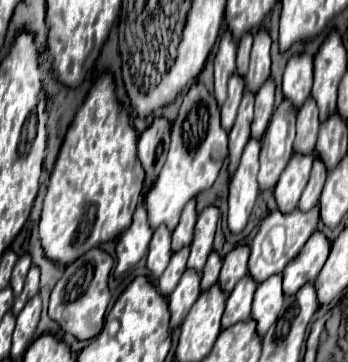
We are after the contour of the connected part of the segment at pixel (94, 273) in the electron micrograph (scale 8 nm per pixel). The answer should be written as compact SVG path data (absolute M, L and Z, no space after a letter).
M94 247L92 251L86 251L80 259L70 263L52 289L48 315L52 319L56 319L60 323L60 327L66 333L72 333L76 339L96 337L102 329L104 313L106 313L108 301L110 301L108 273L110 273L112 265L114 265L112 257L106 251L102 251L100 247Z

